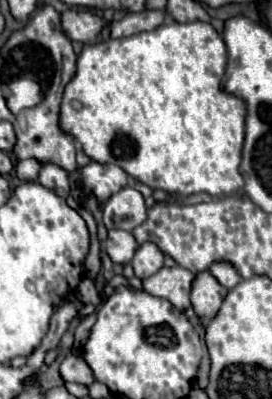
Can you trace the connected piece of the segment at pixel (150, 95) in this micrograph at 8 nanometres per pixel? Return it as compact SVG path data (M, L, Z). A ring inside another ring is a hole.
M167 20L155 30L133 34L129 38L121 38L121 40L107 38L105 42L85 44L79 58L77 58L77 70L75 70L75 74L73 74L73 78L67 84L65 94L63 94L61 112L59 112L59 128L65 134L73 136L91 160L101 162L101 164L117 164L131 178L135 178L137 182L141 182L153 190L161 188L169 194L179 194L179 196L189 196L189 194L197 194L197 192L209 192L211 196L233 196L245 184L241 174L239 174L241 142L245 140L245 130L243 130L245 128L245 102L241 102L241 98L233 98L233 94L225 94L219 86L221 78L223 78L223 70L225 70L225 60L227 60L225 42L217 34L217 30L207 22L181 24L177 20Z

